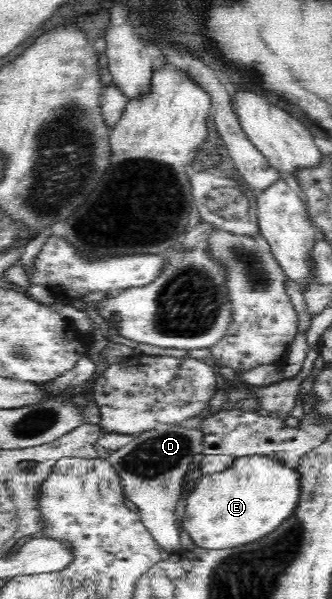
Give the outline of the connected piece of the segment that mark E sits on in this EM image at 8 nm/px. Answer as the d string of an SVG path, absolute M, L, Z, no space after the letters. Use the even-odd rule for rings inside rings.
M271 456L235 458L228 469L197 479L186 499L182 527L201 549L232 548L261 539L273 533L295 511L300 498L298 471Z

